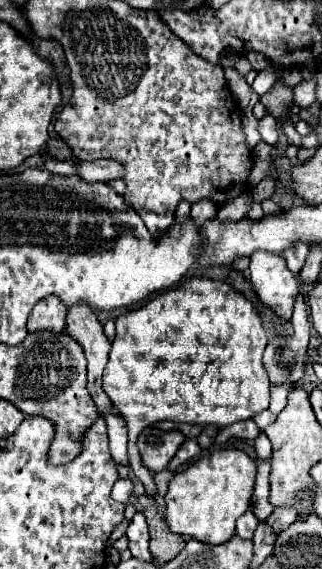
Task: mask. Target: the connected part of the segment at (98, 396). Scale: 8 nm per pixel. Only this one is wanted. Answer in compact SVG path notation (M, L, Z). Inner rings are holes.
M71 307L67 311L67 327L65 333L77 341L87 357L87 389L91 399L97 403L99 413L113 411L113 403L107 399L107 395L101 389L101 375L107 365L107 355L111 349L111 343L103 335L103 327L97 319L97 315L89 315L85 307Z

